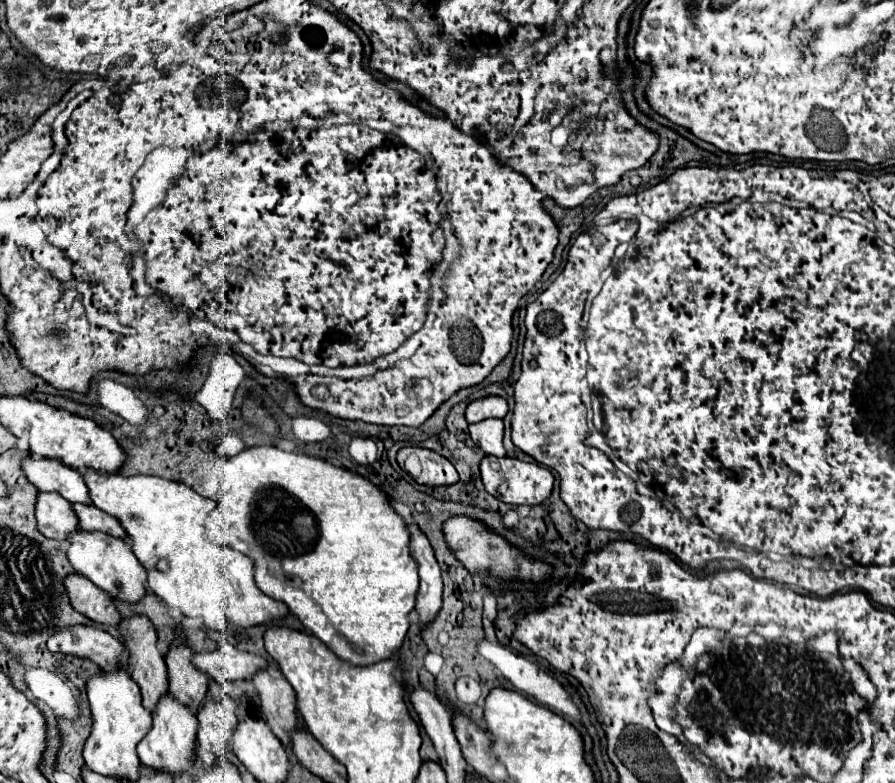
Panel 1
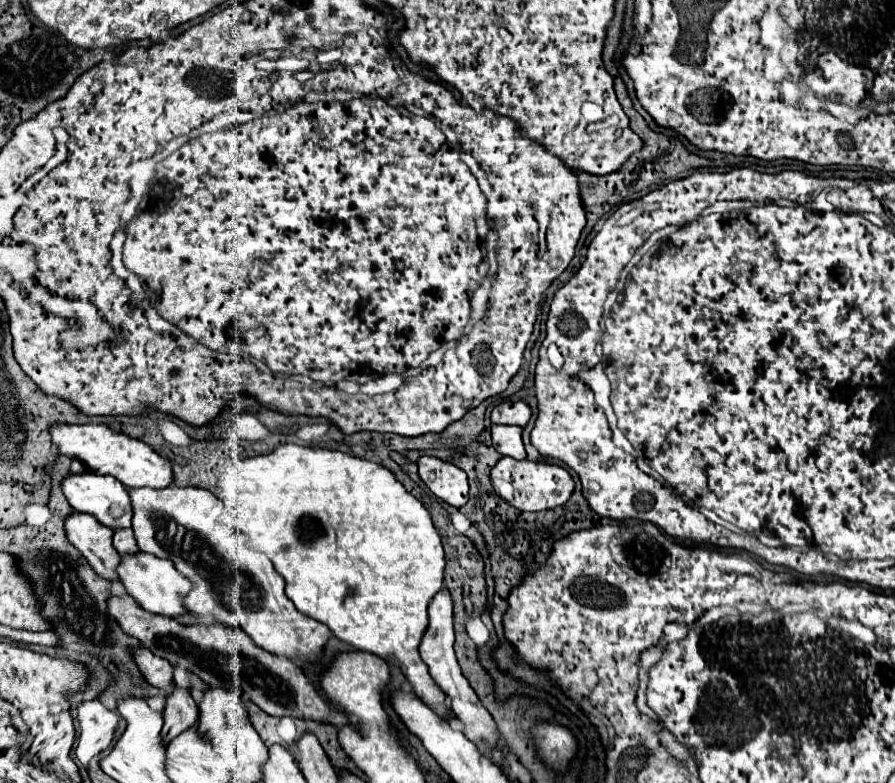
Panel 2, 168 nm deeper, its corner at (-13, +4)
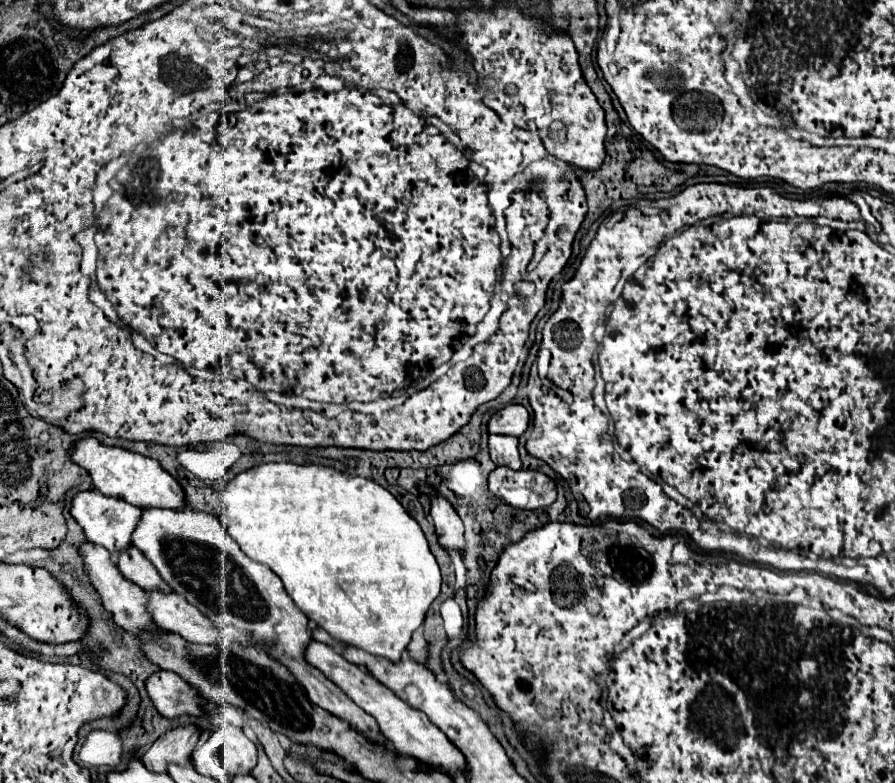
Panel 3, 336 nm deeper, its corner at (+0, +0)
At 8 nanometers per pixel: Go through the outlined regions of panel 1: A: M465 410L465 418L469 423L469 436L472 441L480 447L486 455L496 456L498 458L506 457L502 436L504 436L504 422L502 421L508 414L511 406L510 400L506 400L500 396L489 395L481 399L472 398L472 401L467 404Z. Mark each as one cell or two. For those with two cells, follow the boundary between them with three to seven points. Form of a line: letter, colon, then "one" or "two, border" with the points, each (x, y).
A: two, border (501, 419), (492, 417), (469, 424)

